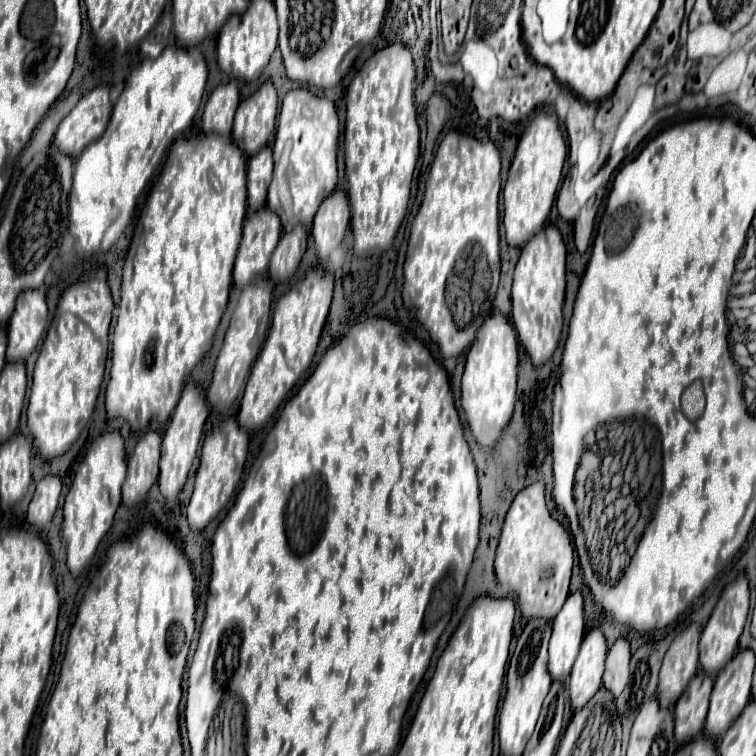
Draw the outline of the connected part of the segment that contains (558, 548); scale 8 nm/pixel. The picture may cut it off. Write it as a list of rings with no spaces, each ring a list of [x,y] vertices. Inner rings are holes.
[[[537,481],[519,491],[507,511],[495,555],[495,577],[499,585],[509,587],[517,595],[523,617],[543,617],[551,621],[567,599],[571,565],[573,549],[569,535],[563,525],[551,517],[545,505],[545,485]]]

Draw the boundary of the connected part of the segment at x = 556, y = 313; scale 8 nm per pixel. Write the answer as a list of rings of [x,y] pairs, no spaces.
[[[547,225],[521,247],[519,261],[513,271],[513,293],[511,293],[511,319],[517,331],[521,345],[535,365],[545,363],[557,349],[563,325],[563,307],[565,299],[565,245],[561,233],[555,225]]]

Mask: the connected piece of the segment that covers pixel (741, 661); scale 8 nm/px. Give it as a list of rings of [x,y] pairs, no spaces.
[[[743,649],[735,653],[733,661],[729,661],[729,665],[721,669],[721,673],[717,673],[705,721],[707,735],[721,737],[749,703],[753,669],[755,655],[751,649]]]

